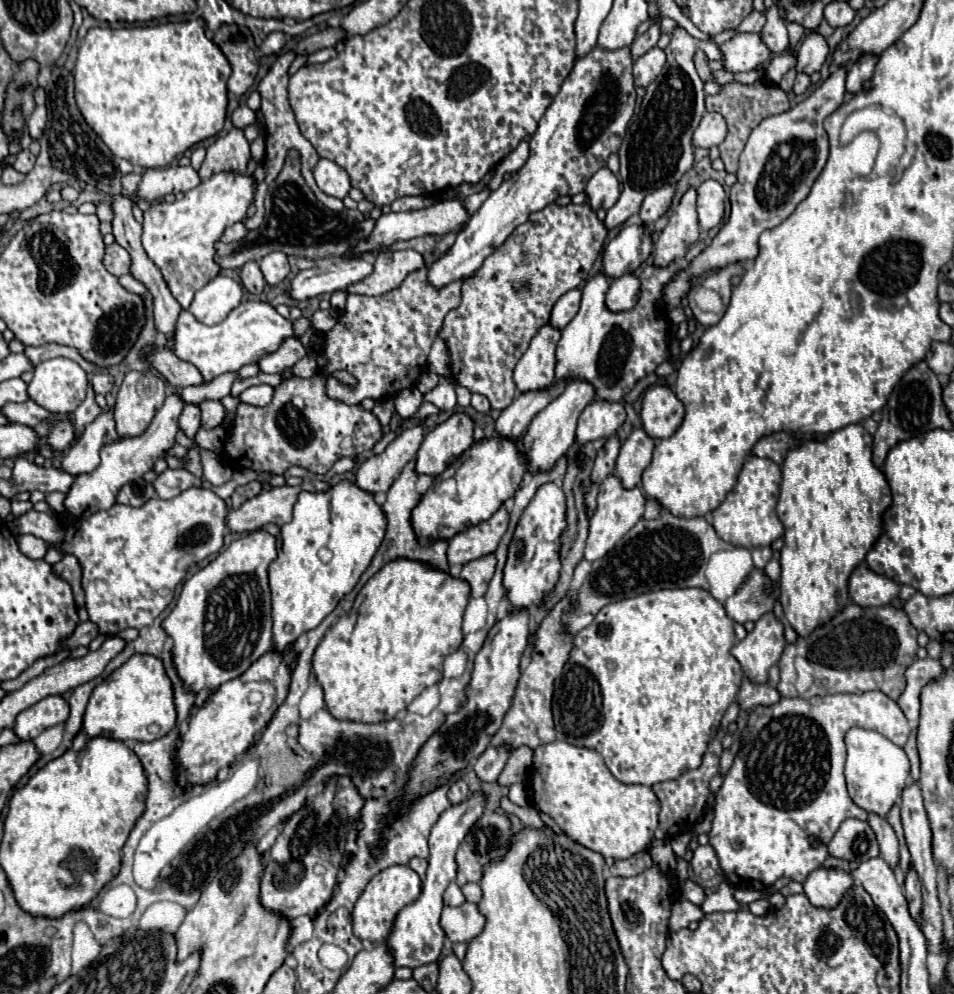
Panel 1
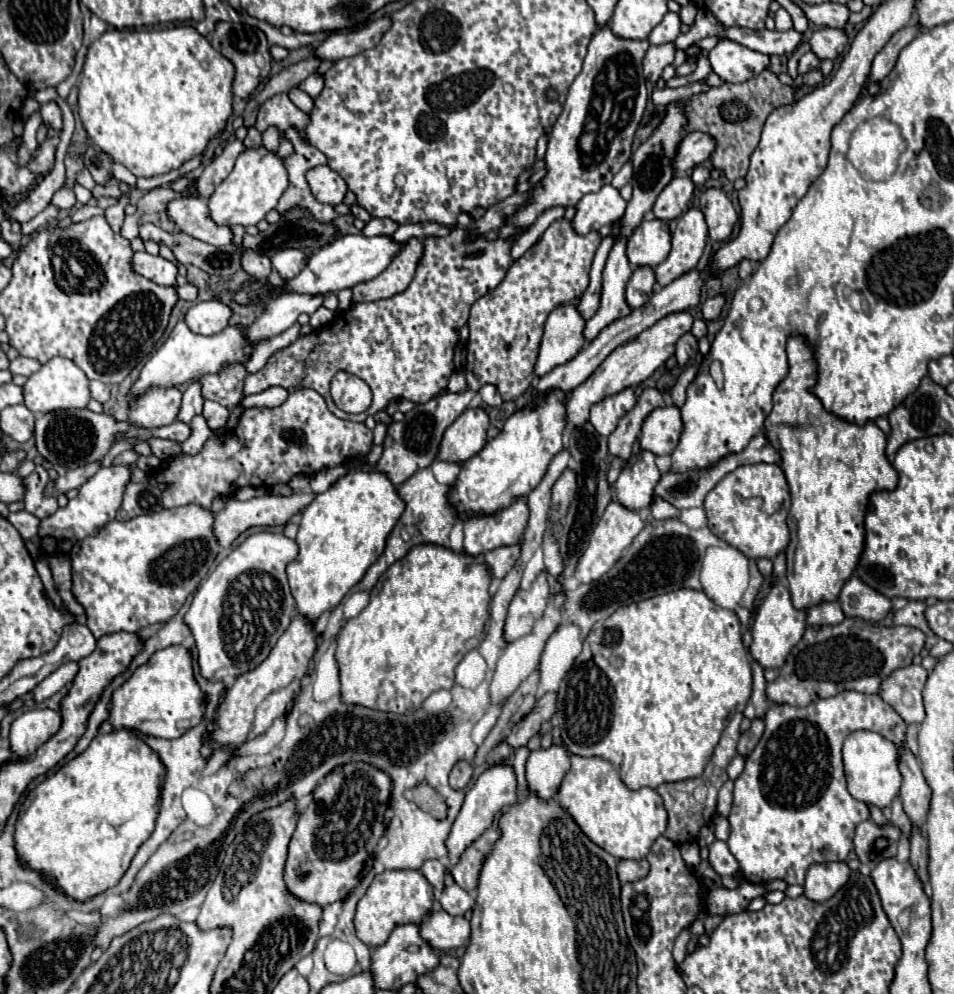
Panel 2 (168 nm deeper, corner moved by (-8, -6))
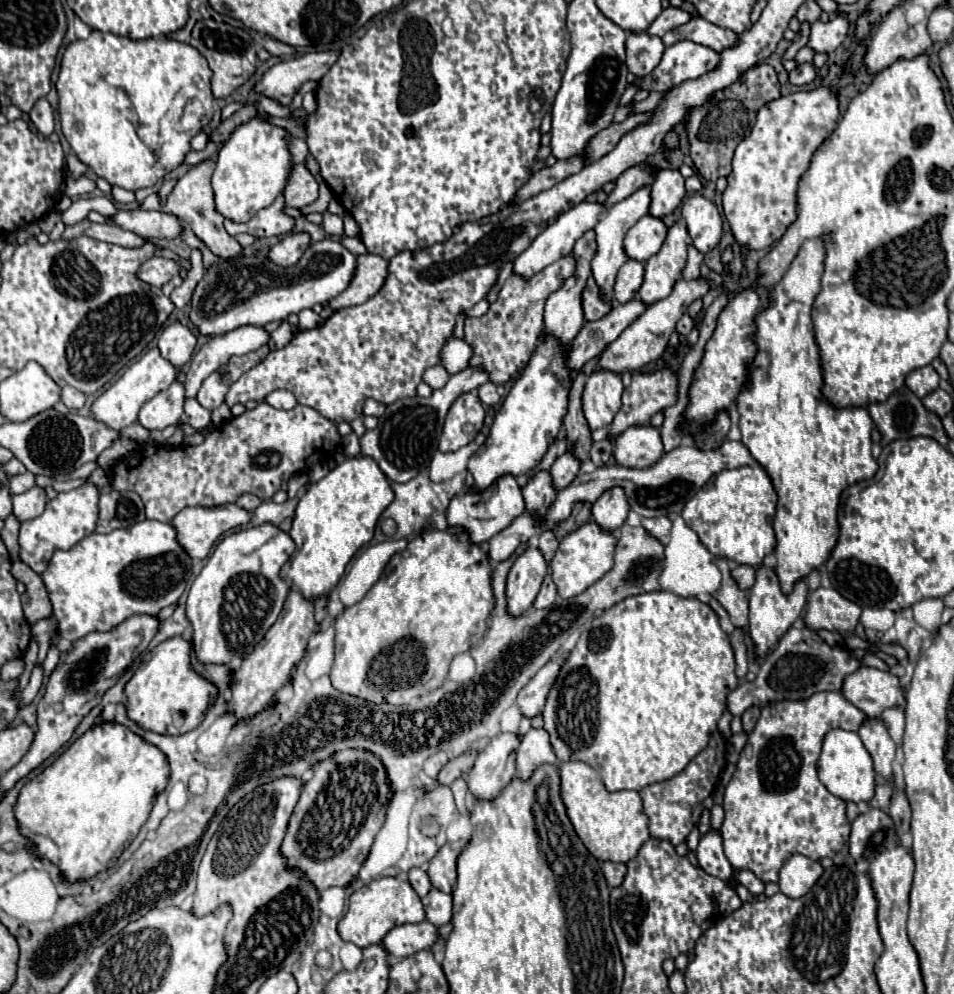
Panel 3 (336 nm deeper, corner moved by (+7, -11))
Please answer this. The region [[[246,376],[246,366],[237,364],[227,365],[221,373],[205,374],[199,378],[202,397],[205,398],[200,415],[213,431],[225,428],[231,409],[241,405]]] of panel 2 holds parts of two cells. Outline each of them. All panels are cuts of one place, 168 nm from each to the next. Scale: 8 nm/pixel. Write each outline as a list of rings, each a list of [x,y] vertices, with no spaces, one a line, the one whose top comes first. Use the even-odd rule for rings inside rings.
[[[244,364],[227,365],[221,373],[205,374],[199,381],[202,385],[202,397],[219,402],[228,409],[241,405],[244,398],[243,388],[247,376]]]
[[[205,399],[203,411],[200,412],[205,422],[213,431],[218,431],[220,428],[225,428],[231,414],[231,409],[222,406],[219,402]]]

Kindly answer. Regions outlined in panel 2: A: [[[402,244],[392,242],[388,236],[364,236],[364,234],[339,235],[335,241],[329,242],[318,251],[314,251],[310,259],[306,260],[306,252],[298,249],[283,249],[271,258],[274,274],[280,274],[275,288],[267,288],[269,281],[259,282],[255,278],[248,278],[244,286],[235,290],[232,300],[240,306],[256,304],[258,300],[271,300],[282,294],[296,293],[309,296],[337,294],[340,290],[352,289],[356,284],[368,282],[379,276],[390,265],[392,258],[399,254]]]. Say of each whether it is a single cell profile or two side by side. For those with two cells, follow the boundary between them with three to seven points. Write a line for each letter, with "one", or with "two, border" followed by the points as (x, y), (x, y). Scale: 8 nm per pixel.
A: two, border (307, 261), (293, 277), (280, 280)

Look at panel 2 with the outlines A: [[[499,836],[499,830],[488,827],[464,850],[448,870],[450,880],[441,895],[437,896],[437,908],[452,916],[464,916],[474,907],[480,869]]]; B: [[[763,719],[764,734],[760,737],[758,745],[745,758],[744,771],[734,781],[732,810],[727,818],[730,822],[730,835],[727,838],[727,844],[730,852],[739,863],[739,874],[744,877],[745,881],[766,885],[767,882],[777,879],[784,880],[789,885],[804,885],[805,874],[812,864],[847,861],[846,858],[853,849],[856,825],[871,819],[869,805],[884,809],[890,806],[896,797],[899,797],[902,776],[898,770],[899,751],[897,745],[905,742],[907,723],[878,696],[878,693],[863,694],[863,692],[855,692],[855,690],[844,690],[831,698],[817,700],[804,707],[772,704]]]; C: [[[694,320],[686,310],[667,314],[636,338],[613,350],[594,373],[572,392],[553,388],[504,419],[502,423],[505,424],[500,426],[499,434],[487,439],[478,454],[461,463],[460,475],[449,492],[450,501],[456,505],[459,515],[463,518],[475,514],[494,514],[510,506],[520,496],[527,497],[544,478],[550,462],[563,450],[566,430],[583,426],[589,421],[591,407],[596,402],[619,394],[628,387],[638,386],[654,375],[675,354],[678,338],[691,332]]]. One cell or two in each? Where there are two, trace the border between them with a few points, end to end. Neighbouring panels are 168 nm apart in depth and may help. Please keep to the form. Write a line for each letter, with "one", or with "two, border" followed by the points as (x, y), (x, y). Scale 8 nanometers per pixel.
A: two, border (450, 880), (457, 883), (473, 896)
B: two, border (896, 745), (870, 729), (856, 729), (842, 742), (841, 760), (847, 791), (868, 805)
C: two, border (567, 393), (564, 408), (566, 425), (568, 427)

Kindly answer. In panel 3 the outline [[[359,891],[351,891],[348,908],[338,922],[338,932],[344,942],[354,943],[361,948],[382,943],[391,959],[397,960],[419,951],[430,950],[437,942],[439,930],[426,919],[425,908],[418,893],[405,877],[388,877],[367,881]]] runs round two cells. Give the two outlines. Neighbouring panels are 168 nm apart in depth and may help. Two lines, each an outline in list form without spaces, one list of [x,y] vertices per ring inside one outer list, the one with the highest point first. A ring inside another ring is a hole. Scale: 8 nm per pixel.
[[[388,877],[367,881],[359,891],[351,891],[348,908],[338,922],[338,932],[344,942],[354,943],[361,948],[379,943],[393,927],[414,924],[426,918],[425,908],[418,893],[405,877]]]
[[[425,918],[419,923],[393,927],[380,943],[387,948],[391,959],[397,960],[416,955],[419,951],[430,950],[438,939],[437,926]]]

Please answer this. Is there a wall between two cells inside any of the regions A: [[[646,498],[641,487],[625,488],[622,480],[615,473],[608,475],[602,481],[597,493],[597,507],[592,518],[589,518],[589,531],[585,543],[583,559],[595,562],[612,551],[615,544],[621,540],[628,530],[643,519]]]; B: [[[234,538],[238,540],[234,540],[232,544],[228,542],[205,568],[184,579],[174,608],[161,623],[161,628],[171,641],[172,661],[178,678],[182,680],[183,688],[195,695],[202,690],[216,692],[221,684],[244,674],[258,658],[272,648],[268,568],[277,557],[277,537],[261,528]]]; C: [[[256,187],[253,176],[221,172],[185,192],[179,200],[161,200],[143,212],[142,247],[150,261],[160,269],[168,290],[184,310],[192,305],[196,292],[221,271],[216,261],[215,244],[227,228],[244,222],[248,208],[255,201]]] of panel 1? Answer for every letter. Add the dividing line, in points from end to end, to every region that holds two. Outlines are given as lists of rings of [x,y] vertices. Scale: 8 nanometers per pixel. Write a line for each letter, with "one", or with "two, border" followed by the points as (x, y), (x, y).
A: one
B: one
C: one

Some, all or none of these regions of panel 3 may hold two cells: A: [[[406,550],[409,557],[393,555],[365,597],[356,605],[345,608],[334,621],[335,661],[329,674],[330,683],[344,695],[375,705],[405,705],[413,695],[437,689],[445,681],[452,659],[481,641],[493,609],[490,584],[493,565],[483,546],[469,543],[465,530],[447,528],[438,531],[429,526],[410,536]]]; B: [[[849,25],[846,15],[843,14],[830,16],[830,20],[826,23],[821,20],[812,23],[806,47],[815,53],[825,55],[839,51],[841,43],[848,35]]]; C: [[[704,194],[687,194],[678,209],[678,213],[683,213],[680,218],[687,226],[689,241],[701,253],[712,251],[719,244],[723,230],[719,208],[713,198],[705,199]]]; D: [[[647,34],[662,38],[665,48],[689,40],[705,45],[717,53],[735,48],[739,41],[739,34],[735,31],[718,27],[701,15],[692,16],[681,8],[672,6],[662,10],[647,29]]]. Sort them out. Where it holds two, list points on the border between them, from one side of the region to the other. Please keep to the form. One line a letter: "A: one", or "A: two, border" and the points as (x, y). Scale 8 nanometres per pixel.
A: one
B: one
C: one
D: two, border (692, 16), (686, 22), (669, 30), (662, 38)

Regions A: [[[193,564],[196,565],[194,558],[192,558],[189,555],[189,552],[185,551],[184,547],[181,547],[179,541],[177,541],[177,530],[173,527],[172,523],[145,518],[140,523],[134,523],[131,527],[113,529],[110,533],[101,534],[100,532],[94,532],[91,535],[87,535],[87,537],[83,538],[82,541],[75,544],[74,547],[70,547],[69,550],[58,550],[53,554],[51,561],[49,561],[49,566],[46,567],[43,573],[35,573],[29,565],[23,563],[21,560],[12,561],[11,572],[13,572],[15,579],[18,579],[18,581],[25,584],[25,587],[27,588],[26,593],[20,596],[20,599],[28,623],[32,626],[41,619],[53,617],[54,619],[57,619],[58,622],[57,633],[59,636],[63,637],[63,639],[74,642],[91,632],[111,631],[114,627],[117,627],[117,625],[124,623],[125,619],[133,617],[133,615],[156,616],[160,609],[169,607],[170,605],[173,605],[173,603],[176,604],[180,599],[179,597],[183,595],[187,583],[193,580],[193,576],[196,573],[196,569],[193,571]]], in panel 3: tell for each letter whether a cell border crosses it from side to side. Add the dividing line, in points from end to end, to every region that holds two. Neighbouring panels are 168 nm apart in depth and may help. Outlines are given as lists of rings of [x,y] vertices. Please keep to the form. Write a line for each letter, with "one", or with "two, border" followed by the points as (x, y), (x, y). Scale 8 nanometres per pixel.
A: two, border (40, 574), (52, 607), (52, 616)

